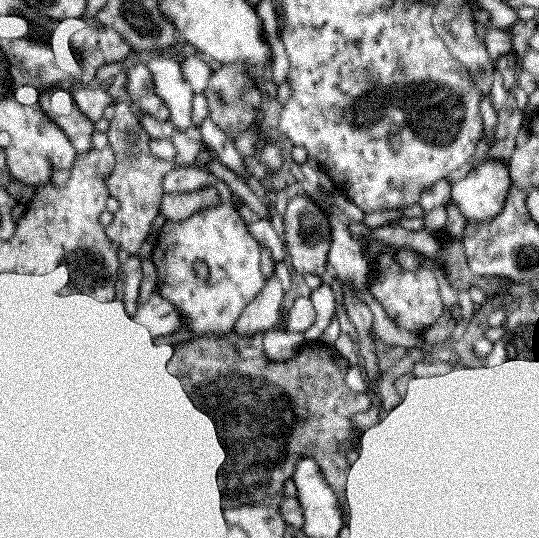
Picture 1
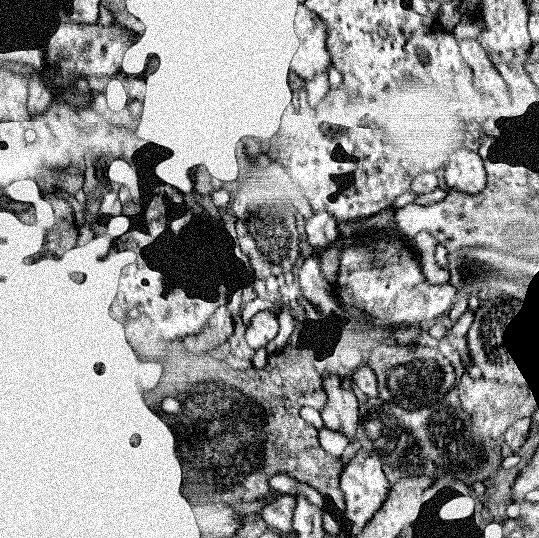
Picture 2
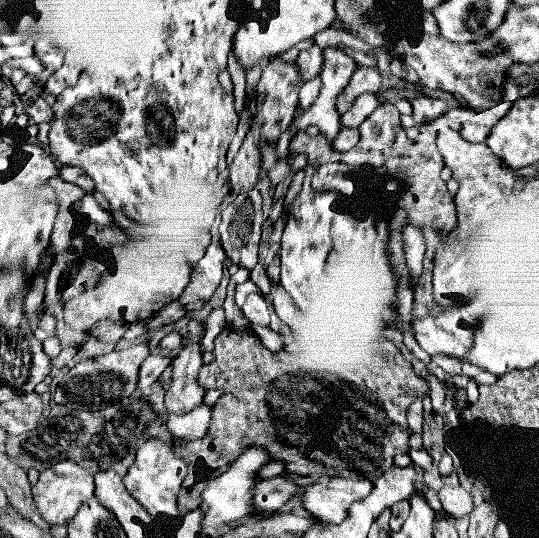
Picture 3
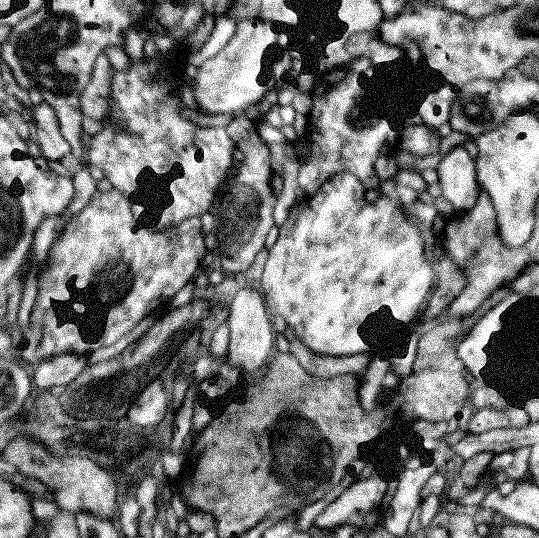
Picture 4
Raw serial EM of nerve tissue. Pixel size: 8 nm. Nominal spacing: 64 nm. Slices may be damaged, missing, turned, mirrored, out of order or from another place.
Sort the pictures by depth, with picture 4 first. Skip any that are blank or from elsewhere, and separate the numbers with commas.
4, 2, 3, 1

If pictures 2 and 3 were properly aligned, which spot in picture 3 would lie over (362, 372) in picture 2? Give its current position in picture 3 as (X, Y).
(159, 358)

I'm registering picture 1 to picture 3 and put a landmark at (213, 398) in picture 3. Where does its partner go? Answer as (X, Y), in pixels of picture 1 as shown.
(344, 418)

